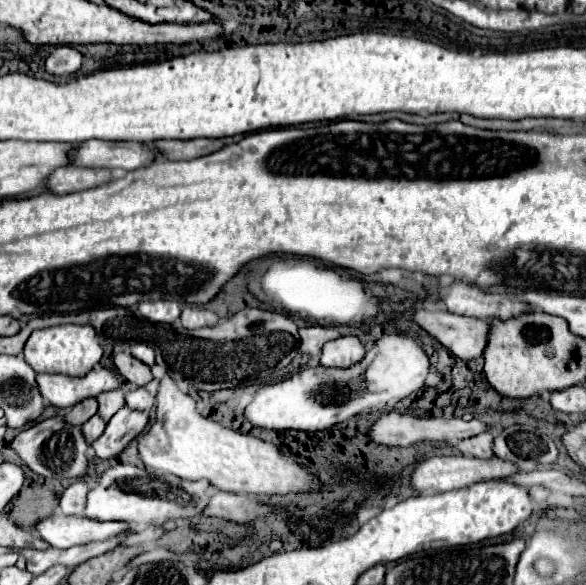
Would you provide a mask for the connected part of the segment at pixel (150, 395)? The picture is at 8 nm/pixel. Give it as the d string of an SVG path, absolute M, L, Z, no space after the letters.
M152 380L150 384L146 386L140 386L132 392L126 394L126 404L130 408L136 408L136 410L150 410L154 404L156 404L156 394L158 394L158 384L160 380Z

